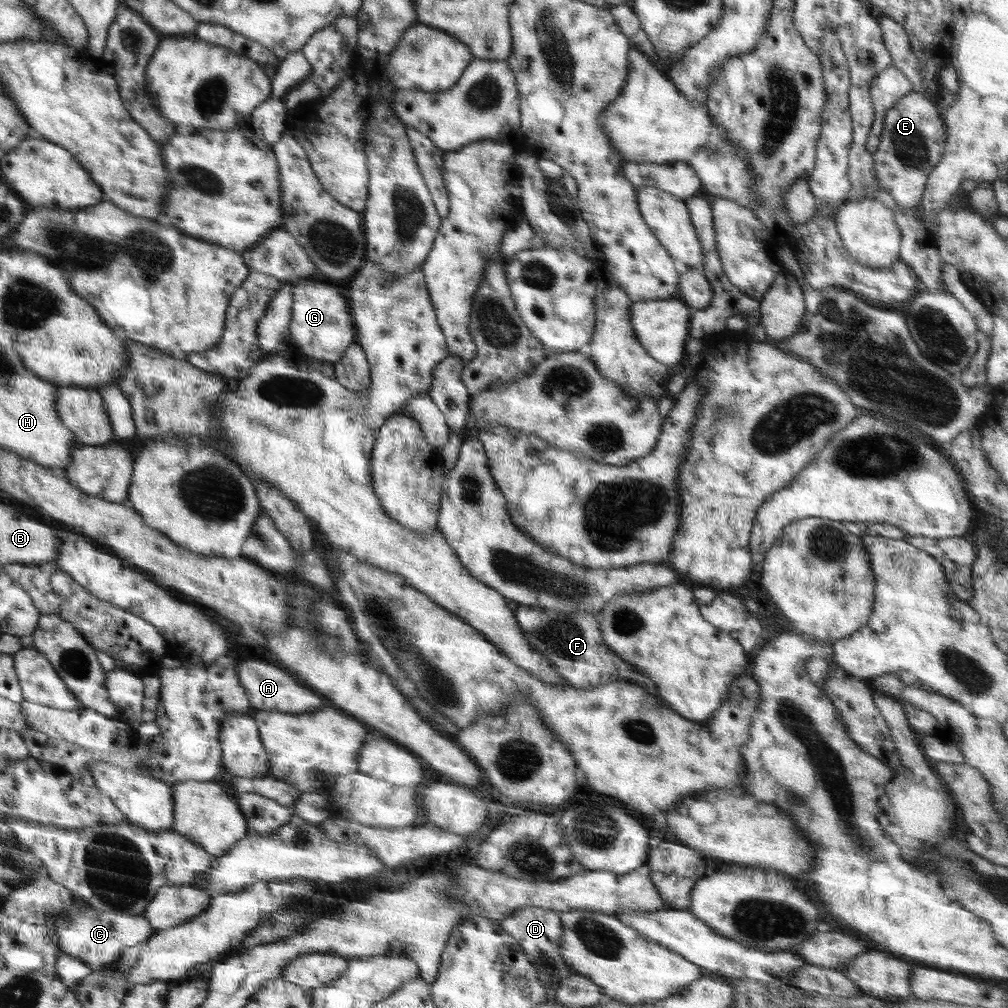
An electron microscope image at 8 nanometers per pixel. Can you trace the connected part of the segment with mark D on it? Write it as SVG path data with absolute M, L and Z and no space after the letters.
M522 907L515 910L509 917L501 921L501 928L512 936L520 946L524 956L530 960L538 974L540 984L546 988L549 994L554 994L556 988L560 988L562 980L574 974L566 965L558 946L563 938L564 928L560 921L559 912L540 907Z

